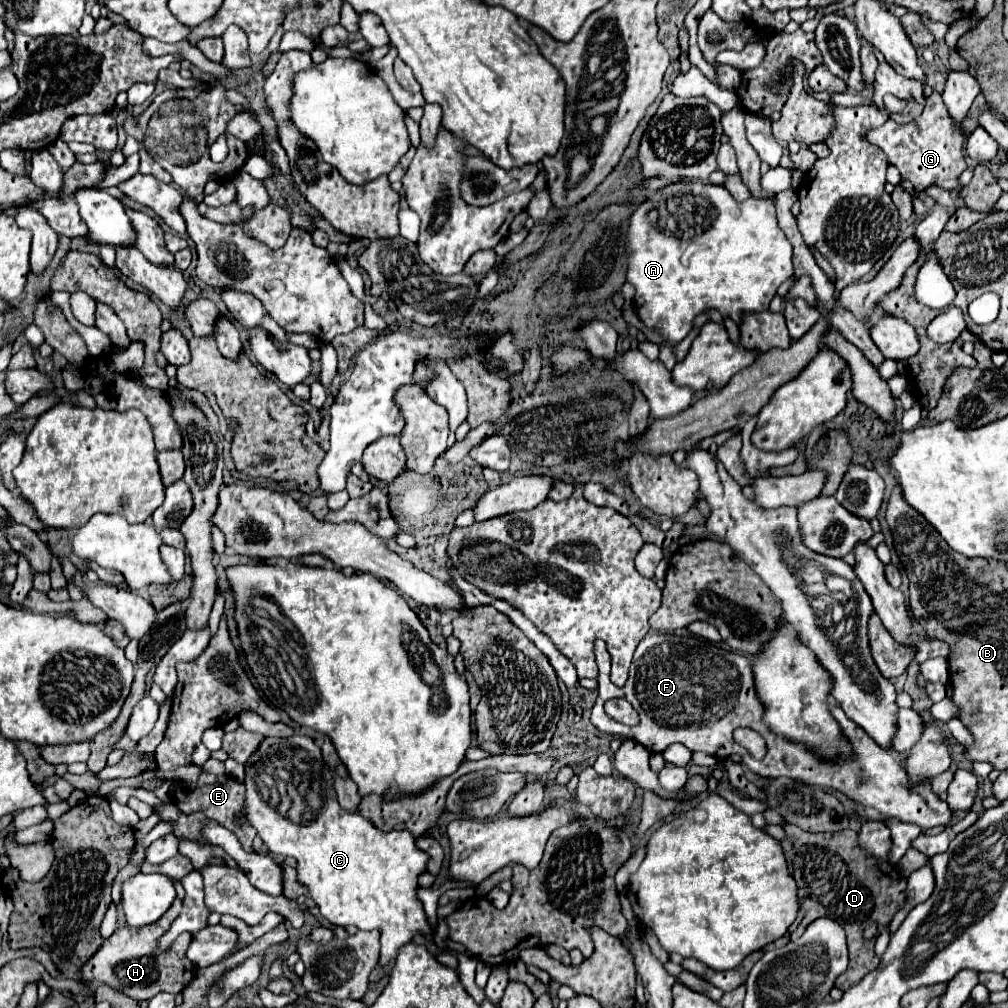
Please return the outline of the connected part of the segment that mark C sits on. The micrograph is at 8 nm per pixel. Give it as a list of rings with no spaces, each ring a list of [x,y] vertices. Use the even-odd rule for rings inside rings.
[[[292,734],[290,738],[264,738],[262,744],[258,746],[258,750],[250,756],[250,760],[246,762],[246,778],[244,778],[244,786],[246,786],[246,802],[244,802],[244,808],[242,808],[242,814],[234,818],[234,826],[242,826],[242,824],[250,824],[258,836],[262,838],[262,842],[268,846],[268,850],[272,854],[280,854],[280,856],[292,856],[296,862],[298,862],[298,882],[302,882],[304,886],[308,886],[310,890],[310,898],[316,902],[316,906],[320,908],[320,914],[336,924],[336,926],[358,926],[360,930],[378,930],[380,932],[380,944],[382,944],[382,950],[380,950],[380,964],[386,966],[390,960],[396,958],[398,954],[398,948],[408,944],[412,940],[412,936],[416,932],[422,932],[426,938],[430,936],[430,926],[426,922],[426,914],[422,910],[422,902],[416,898],[416,888],[418,888],[418,874],[426,870],[426,862],[428,862],[428,854],[424,854],[424,850],[420,850],[416,844],[414,844],[414,836],[408,834],[408,830],[390,830],[390,832],[382,832],[380,828],[376,828],[372,822],[368,822],[364,816],[356,814],[356,812],[350,812],[350,810],[344,810],[340,808],[338,800],[336,800],[336,790],[334,790],[334,780],[332,780],[332,770],[326,766],[326,762],[322,760],[322,754],[320,754],[320,748],[314,744],[312,738],[308,736],[302,736],[302,734]],[[282,800],[288,802],[286,808],[280,808]]]

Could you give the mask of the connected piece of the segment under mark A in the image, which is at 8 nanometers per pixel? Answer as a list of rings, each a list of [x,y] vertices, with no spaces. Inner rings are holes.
[[[696,178],[666,184],[648,196],[630,216],[624,250],[628,266],[626,280],[636,288],[636,312],[648,330],[658,332],[664,338],[658,358],[669,371],[676,364],[674,348],[690,334],[696,314],[716,308],[720,314],[728,314],[738,322],[744,312],[766,310],[778,286],[792,276],[792,244],[778,226],[772,200],[748,198],[738,204],[724,186],[704,184]],[[690,242],[698,244],[700,250],[694,252],[690,264],[684,266],[680,264],[680,256]]]

